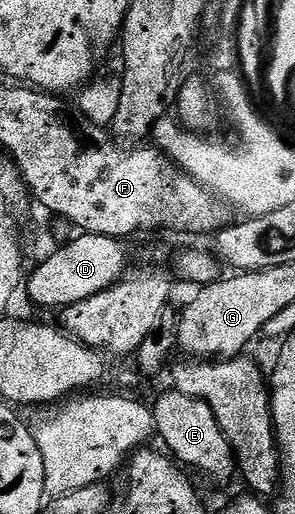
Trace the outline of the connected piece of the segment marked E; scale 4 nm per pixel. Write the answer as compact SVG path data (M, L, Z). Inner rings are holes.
M168 389L151 403L156 438L165 442L164 450L178 464L202 471L213 483L229 483L238 474L233 446L221 432L215 413L201 399L192 399L175 389ZM189 466L189 467L188 467Z

